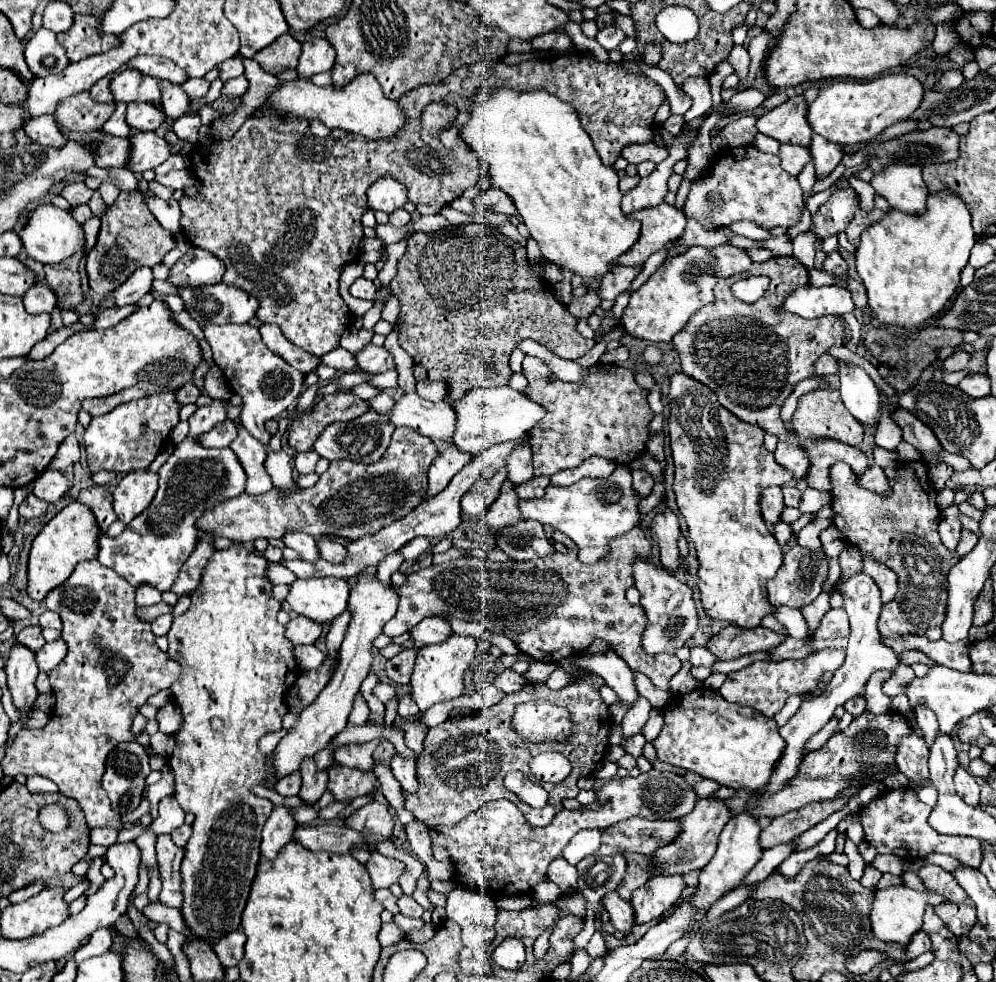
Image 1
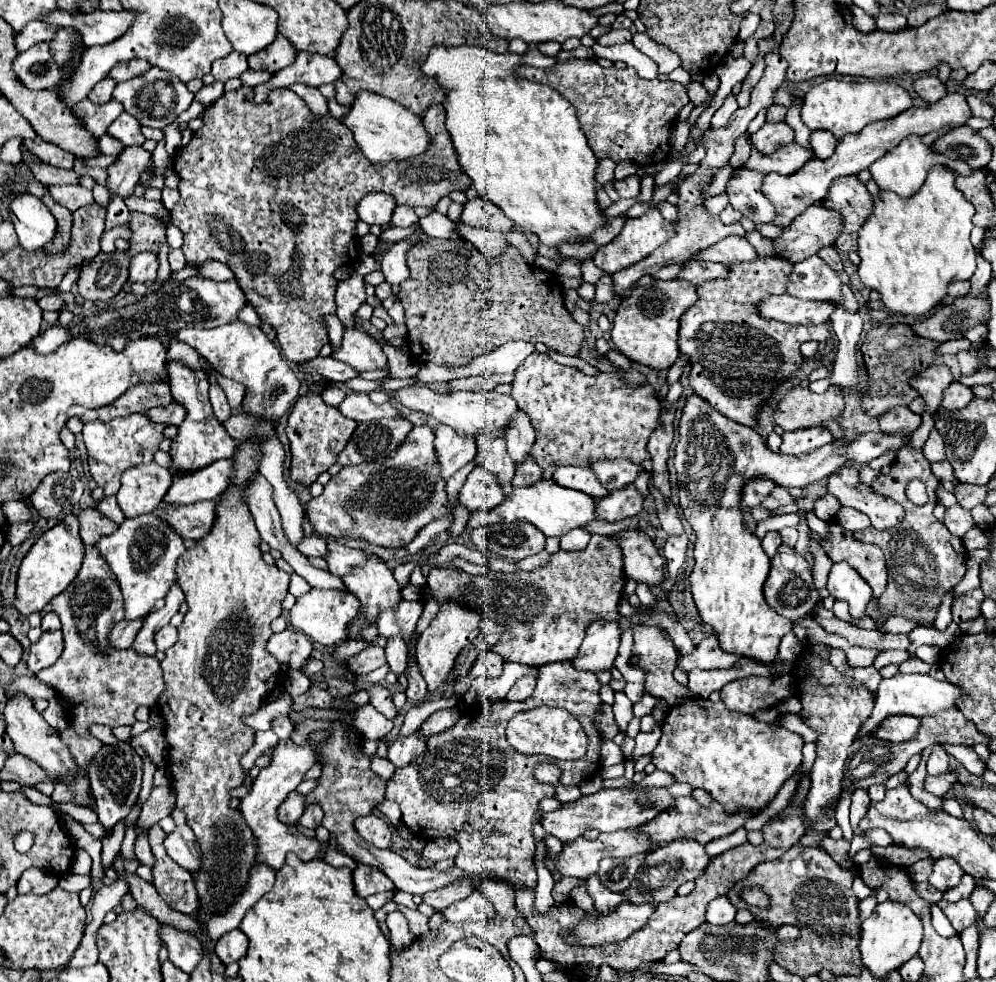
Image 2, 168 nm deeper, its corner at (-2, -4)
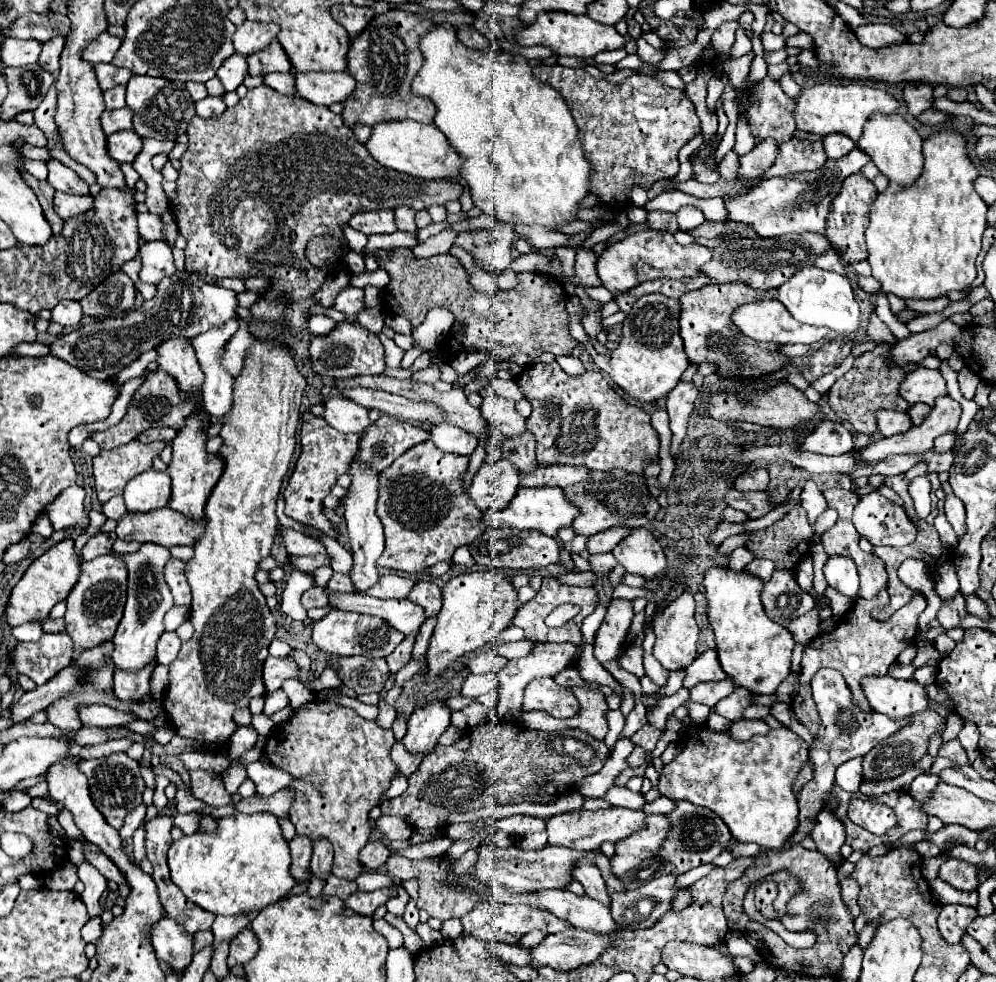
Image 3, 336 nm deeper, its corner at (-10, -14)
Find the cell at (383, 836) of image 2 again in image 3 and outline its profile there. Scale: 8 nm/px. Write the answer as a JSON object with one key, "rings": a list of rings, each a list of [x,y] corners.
{"rings":[[[371,841],[361,849],[359,861],[365,871],[377,871],[379,867],[385,865],[389,855],[391,855],[391,851],[381,841]]]}

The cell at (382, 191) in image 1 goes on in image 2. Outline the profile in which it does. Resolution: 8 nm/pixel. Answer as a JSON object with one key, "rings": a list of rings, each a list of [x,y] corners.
{"rings":[[[369,193],[359,201],[357,213],[359,219],[369,225],[389,225],[393,209],[397,207],[395,197],[389,193]]]}

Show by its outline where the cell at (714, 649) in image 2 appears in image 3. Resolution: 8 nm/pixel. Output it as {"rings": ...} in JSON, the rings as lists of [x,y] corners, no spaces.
{"rings":[[[709,649],[701,653],[687,669],[687,677],[683,681],[683,687],[691,689],[701,681],[723,681],[725,673],[721,671],[721,665],[717,663],[717,651]]]}

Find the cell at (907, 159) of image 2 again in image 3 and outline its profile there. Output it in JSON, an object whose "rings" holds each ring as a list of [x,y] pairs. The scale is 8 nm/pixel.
{"rings":[[[873,111],[857,141],[857,149],[865,151],[865,155],[879,167],[879,171],[883,175],[887,175],[887,179],[907,187],[923,171],[921,143],[923,143],[923,139],[901,115],[883,115],[881,111]]]}

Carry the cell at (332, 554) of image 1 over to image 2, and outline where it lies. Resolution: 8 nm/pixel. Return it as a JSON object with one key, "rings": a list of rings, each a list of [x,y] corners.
{"rings":[[[309,535],[305,541],[301,541],[301,547],[297,547],[307,557],[325,557],[327,555],[327,541],[319,535]]]}

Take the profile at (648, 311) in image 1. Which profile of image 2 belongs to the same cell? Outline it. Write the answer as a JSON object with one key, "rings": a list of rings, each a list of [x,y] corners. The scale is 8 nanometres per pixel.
{"rings":[[[671,279],[671,281],[653,281],[647,287],[637,287],[633,289],[633,293],[629,295],[629,299],[623,299],[615,321],[613,321],[613,329],[611,329],[611,341],[613,345],[629,359],[639,361],[643,365],[649,365],[653,369],[667,369],[675,363],[675,359],[679,357],[679,349],[677,349],[677,331],[679,331],[679,319],[681,315],[693,307],[697,303],[699,295],[697,295],[697,287],[689,281],[681,281],[681,279]]]}

